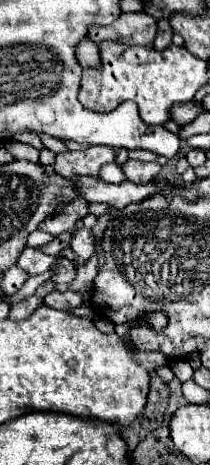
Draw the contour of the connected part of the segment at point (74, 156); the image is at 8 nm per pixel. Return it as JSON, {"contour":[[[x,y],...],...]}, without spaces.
{"contour":[[[93,145],[85,151],[65,151],[55,157],[55,173],[71,179],[75,175],[97,175],[103,163],[111,163],[115,159],[115,151],[105,145]]]}

